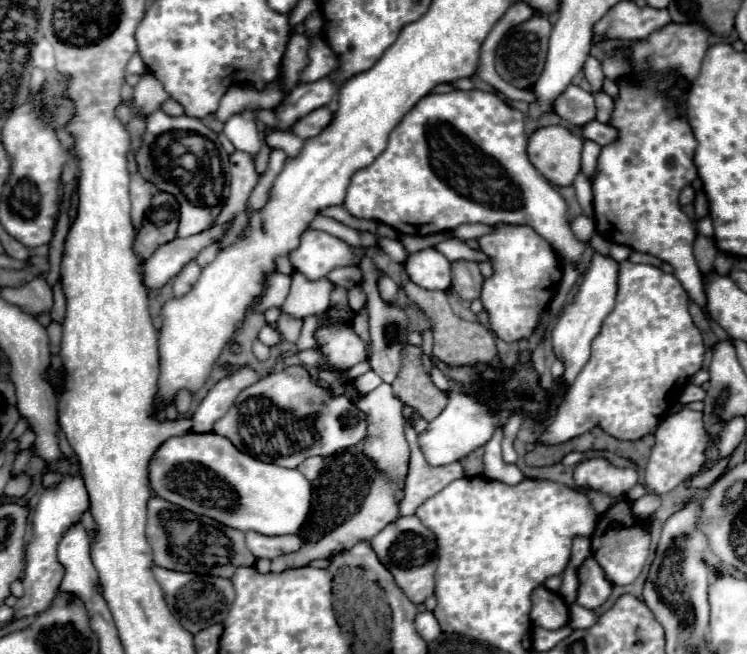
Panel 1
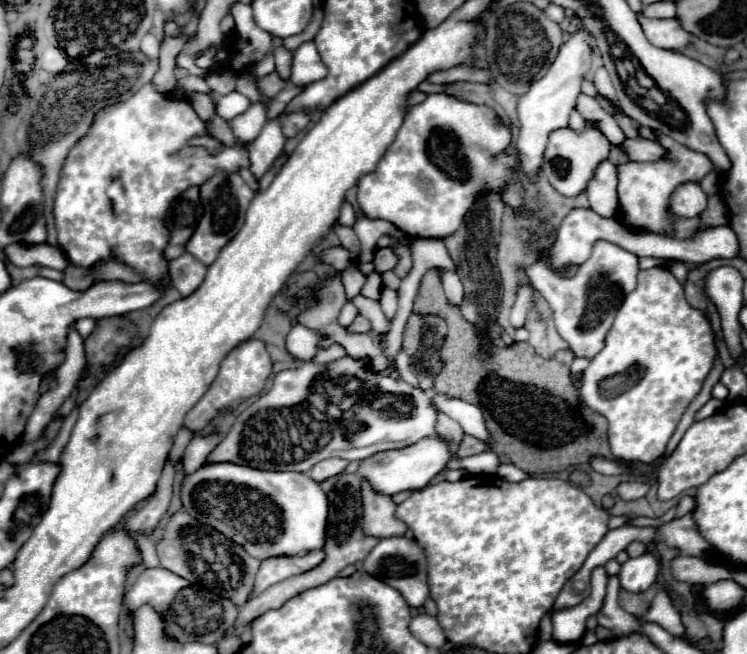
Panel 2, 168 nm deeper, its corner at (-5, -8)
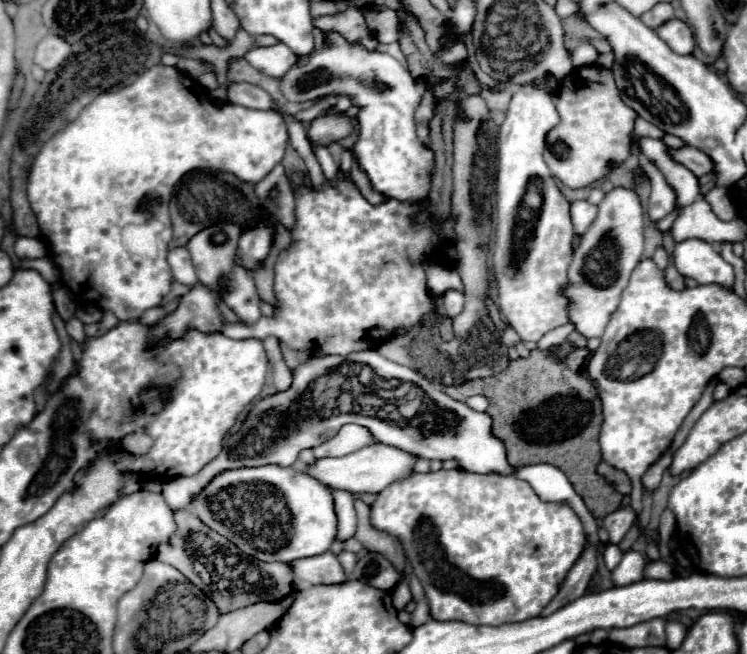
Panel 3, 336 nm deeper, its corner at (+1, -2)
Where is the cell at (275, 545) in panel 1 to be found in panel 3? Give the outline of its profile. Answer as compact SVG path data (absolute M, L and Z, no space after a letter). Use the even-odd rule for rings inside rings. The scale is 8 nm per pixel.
M324 552L318 556L310 556L310 558L300 558L300 560L290 562L288 566L294 578L298 578L300 582L306 582L306 586L334 584L334 582L348 580L338 558L332 552Z

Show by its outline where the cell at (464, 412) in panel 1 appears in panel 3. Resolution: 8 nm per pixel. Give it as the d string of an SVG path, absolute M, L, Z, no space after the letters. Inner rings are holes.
M370 444L358 452L352 452L342 458L322 458L314 466L304 468L304 470L308 474L312 474L316 480L320 480L322 484L326 484L328 488L342 488L342 490L348 490L354 494L362 494L362 492L382 492L392 482L406 480L408 476L414 474L416 462L418 462L416 454L410 454L396 446Z

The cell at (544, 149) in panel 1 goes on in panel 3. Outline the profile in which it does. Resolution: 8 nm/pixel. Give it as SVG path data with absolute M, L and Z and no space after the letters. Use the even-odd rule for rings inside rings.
M596 66L576 68L562 84L564 90L556 100L560 122L546 136L544 160L552 176L556 176L564 186L586 188L608 174L608 162L626 160L634 118L638 114L618 98L610 70L600 70Z

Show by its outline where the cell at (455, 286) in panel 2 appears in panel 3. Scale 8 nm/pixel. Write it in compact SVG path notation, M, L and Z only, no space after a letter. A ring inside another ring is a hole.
M446 290L444 292L444 306L450 318L454 318L456 314L460 314L462 306L464 306L464 296L460 290Z

